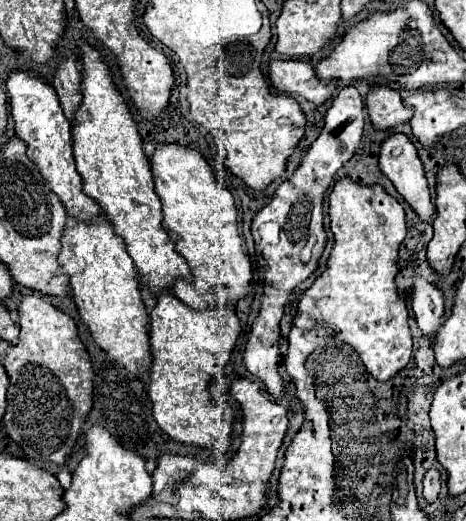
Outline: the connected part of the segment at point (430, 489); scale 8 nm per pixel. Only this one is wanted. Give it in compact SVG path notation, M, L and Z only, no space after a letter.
M433 468L423 478L423 496L429 504L433 504L439 496L439 472Z

